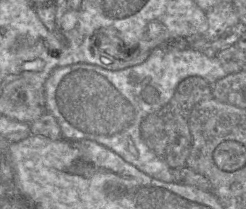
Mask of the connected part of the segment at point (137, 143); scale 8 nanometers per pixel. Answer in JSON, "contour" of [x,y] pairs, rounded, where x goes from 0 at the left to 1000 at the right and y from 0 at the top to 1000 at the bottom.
{"contour":[[[638,225],[581,301],[500,335],[447,340],[346,301],[224,325],[179,402],[183,517],[232,579],[256,665],[382,675],[455,718],[602,842],[699,876],[711,861],[703,809],[598,699],[573,646],[573,589],[602,550],[650,526],[695,478],[728,397],[748,378],[809,364],[862,411],[919,359],[923,340],[874,263],[837,263],[768,225],[748,239]]]}

